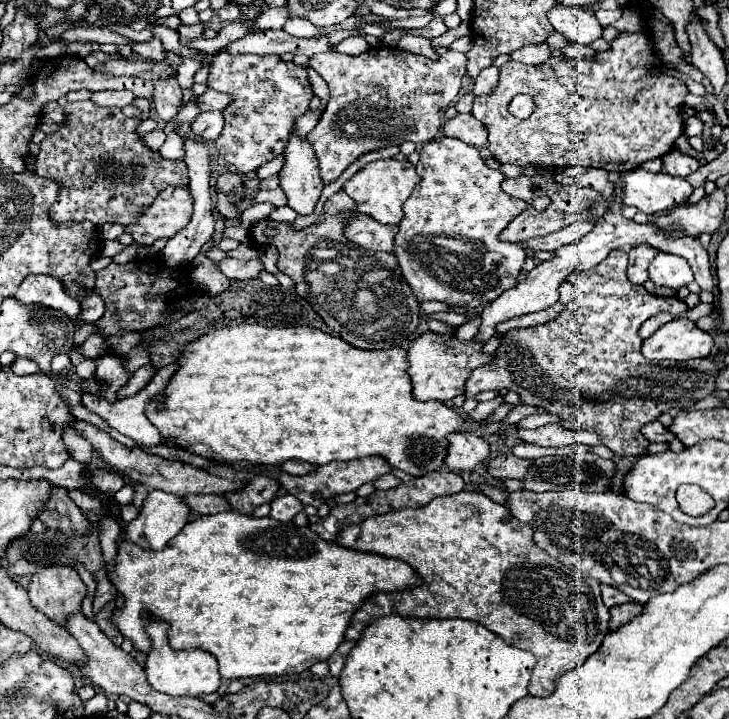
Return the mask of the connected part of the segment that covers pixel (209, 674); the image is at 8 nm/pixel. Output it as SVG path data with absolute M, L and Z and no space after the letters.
M149 620L147 622L147 634L153 638L153 650L147 654L145 662L145 674L149 684L169 696L201 696L201 694L213 694L221 686L221 674L219 674L219 664L217 658L213 658L205 650L173 650L167 646L167 622L157 622Z

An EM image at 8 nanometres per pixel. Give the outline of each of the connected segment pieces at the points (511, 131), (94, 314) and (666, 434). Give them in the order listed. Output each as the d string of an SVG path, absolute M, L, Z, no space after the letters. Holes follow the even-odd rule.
M623 32L619 38L615 38L615 40L611 42L611 50L609 50L609 52L601 52L601 54L599 54L599 60L595 60L595 62L577 62L577 60L571 60L571 58L559 60L559 58L551 56L551 58L549 58L545 64L541 64L541 66L527 66L527 64L509 60L505 66L499 68L501 74L499 74L499 86L497 86L497 90L495 90L493 94L489 94L489 96L479 96L479 98L475 98L475 104L473 104L473 112L471 112L471 114L473 114L477 120L481 120L481 122L485 124L485 128L487 128L487 132L489 132L489 146L487 146L487 148L489 148L491 156L493 156L497 162L501 162L501 164L537 166L537 168L583 166L583 168L603 168L603 170L607 170L607 172L619 172L619 174L623 174L623 172L629 172L629 170L641 166L641 164L647 162L647 160L665 156L667 152L673 150L675 140L683 134L683 118L681 118L681 112L679 112L679 110L681 110L681 106L683 106L683 98L685 98L685 94L687 94L687 86L685 86L681 80L677 80L677 78L665 78L665 76L653 78L653 76L651 76L651 70L657 68L655 64L659 64L659 62L657 62L657 58L655 58L655 50L653 50L653 42L651 42L649 34L625 34L625 32ZM515 94L529 94L529 96L533 98L533 102L535 102L533 114L531 114L529 118L525 118L525 120L519 120L519 118L515 118L515 116L509 112L509 104L511 104L511 100L513 100Z
M89 292L89 296L85 296L85 300L81 302L81 312L75 320L75 328L81 328L83 324L97 322L103 316L103 312L105 312L105 306L103 306L99 294Z
M659 420L645 424L643 426L643 434L645 434L645 438L649 442L669 442L669 440L675 438L675 434L669 432L669 430L665 430L665 426Z

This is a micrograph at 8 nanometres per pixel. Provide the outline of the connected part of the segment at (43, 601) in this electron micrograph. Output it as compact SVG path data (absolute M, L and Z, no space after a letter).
M41 566L29 582L31 606L59 626L65 626L67 618L81 610L85 594L77 570L67 566Z

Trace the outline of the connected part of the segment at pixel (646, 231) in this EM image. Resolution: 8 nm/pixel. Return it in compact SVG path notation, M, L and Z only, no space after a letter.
M611 210L611 212L605 212L605 216L599 218L599 222L593 226L593 230L585 238L581 238L581 240L577 240L577 242L573 242L573 244L569 244L569 246L565 246L561 250L555 250L555 256L551 260L541 262L539 266L535 266L527 274L527 278L523 282L519 282L517 286L509 288L497 300L487 304L483 308L483 312L481 312L483 322L481 322L479 332L474 337L474 340L484 344L495 334L496 326L499 322L509 320L513 316L521 316L521 314L529 314L529 312L539 312L539 310L545 310L545 308L553 306L559 300L559 286L563 284L567 274L575 272L577 268L585 268L585 270L595 268L601 260L607 258L607 254L611 250L617 250L617 248L623 248L623 246L637 246L637 244L649 244L649 246L657 248L659 252L669 252L669 254L677 254L677 256L687 258L687 262L693 268L695 282L703 290L713 290L713 274L711 274L709 256L707 256L707 250L701 246L699 238L689 238L689 236L685 236L685 238L671 238L671 236L663 234L653 220L645 222L645 224L635 224L633 220L623 218L617 210Z

